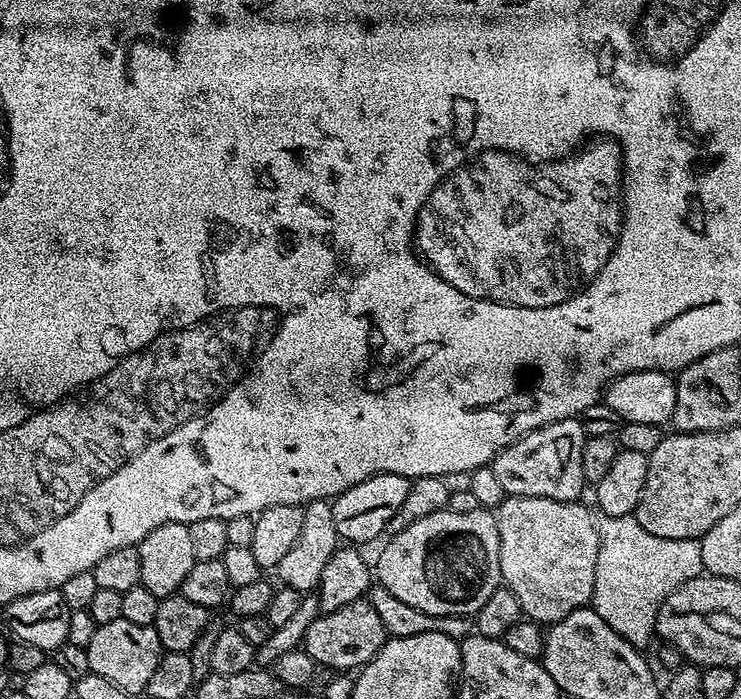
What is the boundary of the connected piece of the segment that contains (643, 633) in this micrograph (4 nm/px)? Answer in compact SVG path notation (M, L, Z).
M601 515L596 529L598 570L594 574L591 607L626 642L644 646L648 639L653 639L656 615L664 599L704 572L700 541L658 538L650 530L642 530L635 515Z

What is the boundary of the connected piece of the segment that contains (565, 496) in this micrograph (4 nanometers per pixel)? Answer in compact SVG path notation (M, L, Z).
M579 419L559 420L542 426L533 432L527 432L520 440L506 446L492 459L491 467L502 490L510 496L529 496L530 498L554 498L558 502L579 501L580 491L586 488L582 474L582 446L586 437Z

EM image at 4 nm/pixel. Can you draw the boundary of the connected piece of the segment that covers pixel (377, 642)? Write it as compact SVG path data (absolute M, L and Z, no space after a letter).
M361 598L350 602L350 606L342 606L342 610L326 612L316 617L314 622L304 632L304 651L314 658L314 662L321 669L353 670L369 664L384 645L386 633L378 612L367 599Z

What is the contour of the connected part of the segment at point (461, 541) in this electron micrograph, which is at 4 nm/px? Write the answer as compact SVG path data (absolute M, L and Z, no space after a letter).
M481 507L466 514L447 510L426 514L426 518L418 518L414 526L406 526L406 530L387 537L383 542L384 549L376 564L374 560L374 576L379 587L390 590L390 594L406 602L406 606L422 610L422 614L475 617L486 598L490 598L490 594L501 587L498 526L495 515Z

